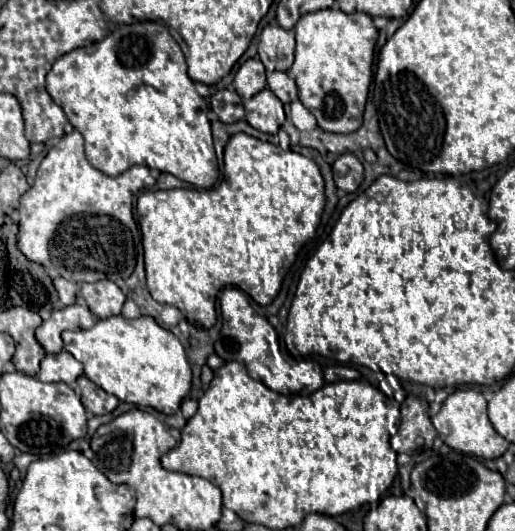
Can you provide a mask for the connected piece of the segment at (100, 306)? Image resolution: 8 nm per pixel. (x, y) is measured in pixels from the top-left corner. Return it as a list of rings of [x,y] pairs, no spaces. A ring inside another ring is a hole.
[[[98,281],[98,283],[82,283],[80,295],[86,301],[88,309],[98,319],[108,319],[112,315],[120,315],[122,305],[126,301],[120,287],[112,281]]]

